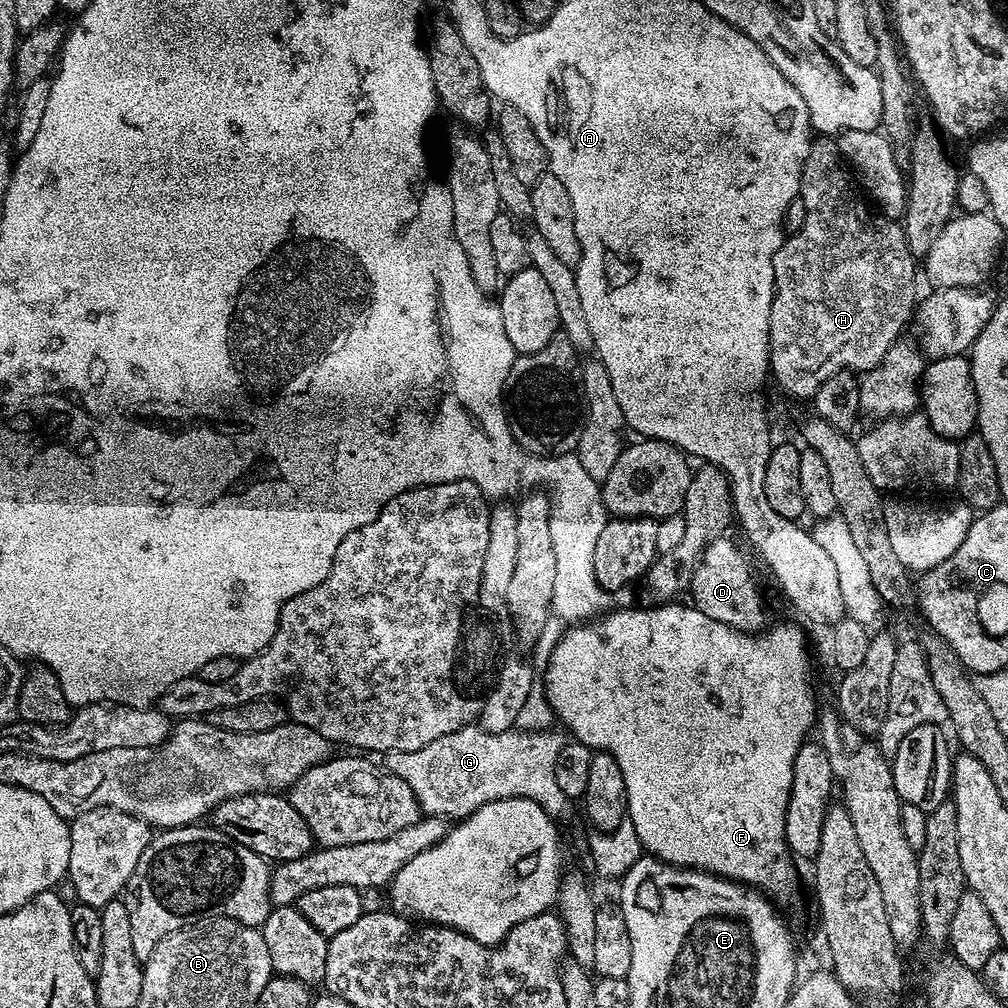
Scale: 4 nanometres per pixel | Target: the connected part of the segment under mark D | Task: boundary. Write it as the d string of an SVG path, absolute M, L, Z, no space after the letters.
M719 536L709 539L704 545L700 563L692 575L691 603L699 612L706 614L706 618L714 618L738 632L751 633L753 630L763 629L766 624L764 604L760 601L760 592L756 589L755 582L752 581L752 572L740 554L739 546L734 541Z

